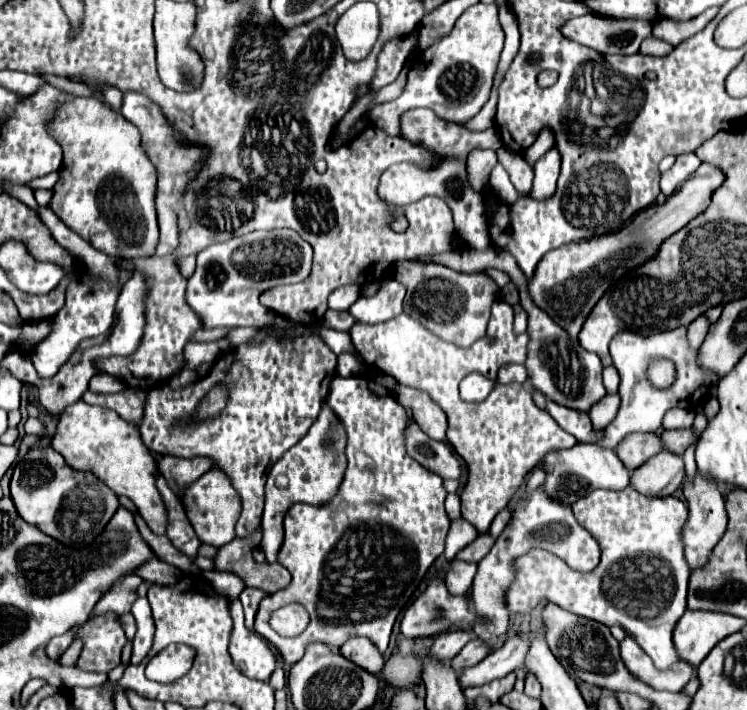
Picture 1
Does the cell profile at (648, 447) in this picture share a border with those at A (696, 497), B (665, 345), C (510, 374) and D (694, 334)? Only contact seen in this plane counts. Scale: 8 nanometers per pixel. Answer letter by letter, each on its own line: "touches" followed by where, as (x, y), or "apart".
A: apart
B: touches (632, 433)
C: apart
D: apart

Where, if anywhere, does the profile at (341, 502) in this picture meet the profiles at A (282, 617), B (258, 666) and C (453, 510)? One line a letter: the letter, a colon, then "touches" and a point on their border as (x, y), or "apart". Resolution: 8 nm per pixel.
A: touches (282, 607)
B: touches (261, 636)
C: touches (445, 508)

